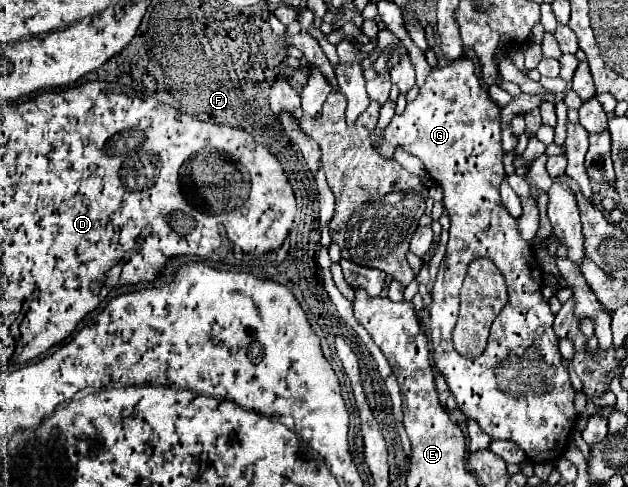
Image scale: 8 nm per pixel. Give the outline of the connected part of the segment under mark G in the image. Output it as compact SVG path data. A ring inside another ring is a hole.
M458 58L450 62L444 68L434 68L424 86L420 88L420 94L414 102L410 102L402 116L394 116L388 128L384 130L384 140L378 146L378 152L382 156L392 158L394 148L402 146L410 154L418 156L426 168L426 172L434 178L436 184L440 184L444 192L444 206L450 216L450 240L446 248L446 256L440 264L434 288L432 288L432 306L430 306L430 338L432 338L432 356L436 368L444 374L450 392L454 394L458 408L464 416L476 420L480 428L490 438L500 440L512 440L516 442L526 456L532 462L546 462L556 460L562 456L566 438L576 422L576 410L574 410L574 388L568 378L568 370L560 362L558 352L558 338L552 332L552 320L554 314L548 308L548 302L544 300L540 288L542 288L542 270L536 264L532 250L526 240L518 234L516 218L508 214L508 210L502 206L498 188L500 182L506 178L504 166L502 166L502 144L500 144L500 108L496 102L488 98L488 92L480 86L476 74L474 74L474 62L470 58ZM476 256L488 256L494 260L498 270L506 278L508 286L508 304L502 308L500 316L492 322L490 340L480 358L464 358L456 352L452 344L452 330L456 326L456 292L462 286L464 272ZM514 356L520 358L522 364L514 364Z

